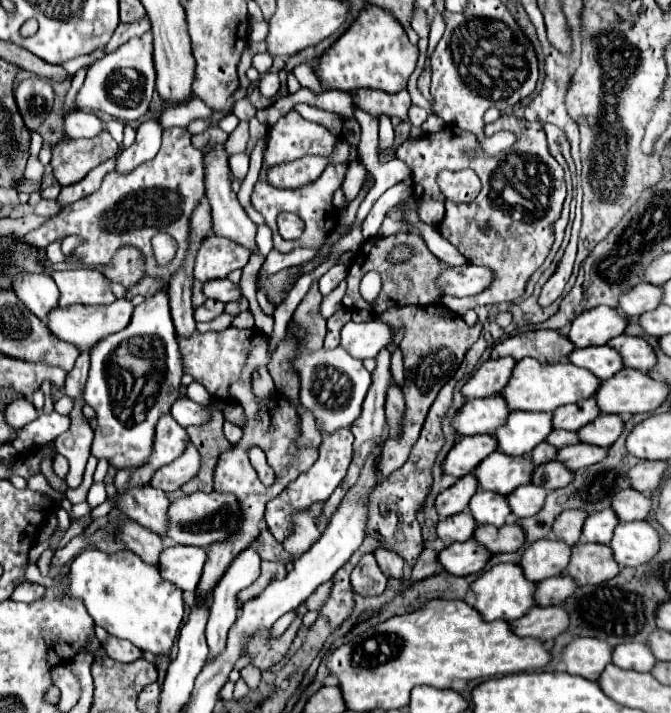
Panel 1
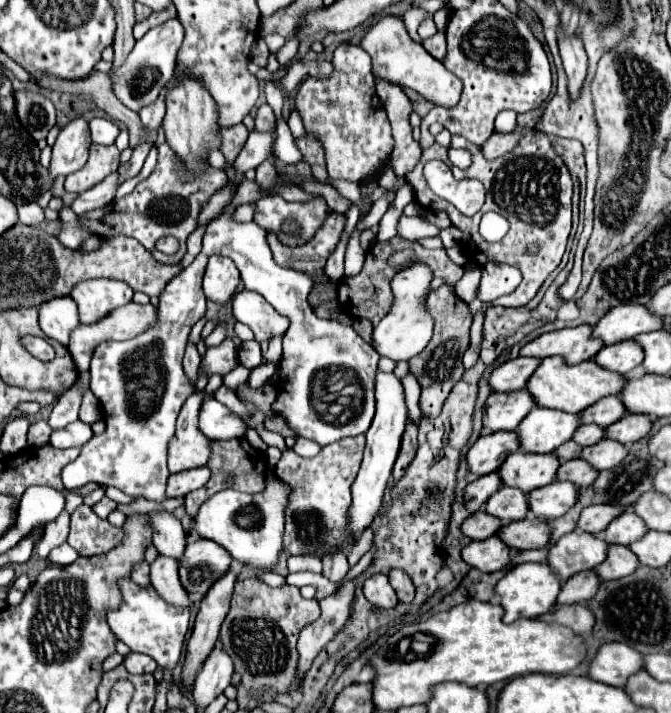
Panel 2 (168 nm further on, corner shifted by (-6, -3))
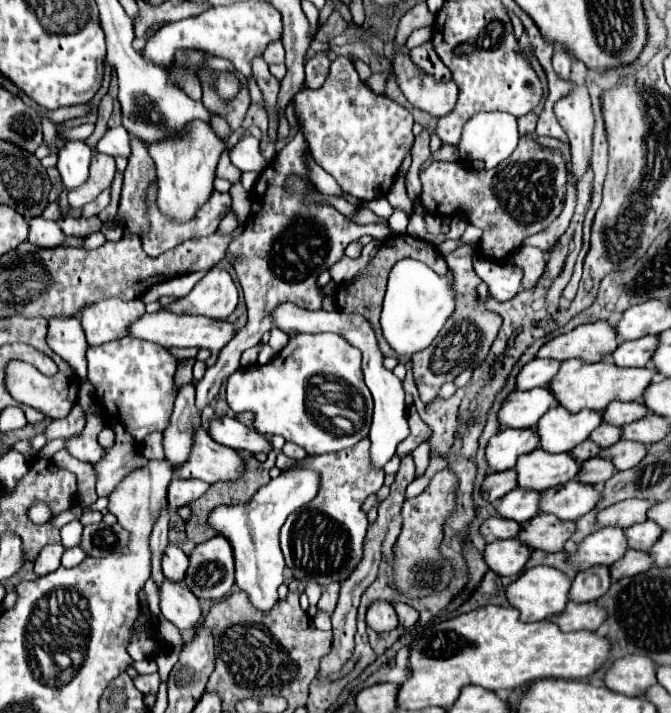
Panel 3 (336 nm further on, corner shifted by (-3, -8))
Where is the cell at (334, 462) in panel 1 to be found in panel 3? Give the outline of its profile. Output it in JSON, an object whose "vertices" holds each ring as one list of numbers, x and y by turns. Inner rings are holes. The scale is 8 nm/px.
{"vertices":[[361,439,351,449,317,455,299,465,317,469,321,473,321,487,317,497,305,507,291,513,281,527,279,545,285,565,295,579,311,579,321,587,345,581,363,557,363,539,367,533,367,513,361,509,365,499,383,487,383,469,375,469,369,459,369,439]]}

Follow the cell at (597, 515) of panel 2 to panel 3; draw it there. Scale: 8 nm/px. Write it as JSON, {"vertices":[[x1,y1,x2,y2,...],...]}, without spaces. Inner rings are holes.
{"vertices":[[627,499,627,501,615,503,615,505,611,505,599,513,595,529,601,529,601,527,627,529,635,523,643,523,643,521,647,521,647,509,649,507,651,507,651,503,643,501,643,499]]}

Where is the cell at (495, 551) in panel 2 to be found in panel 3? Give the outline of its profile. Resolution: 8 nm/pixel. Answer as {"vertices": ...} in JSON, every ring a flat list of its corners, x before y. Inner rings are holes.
{"vertices":[[517,539,493,541,485,547,485,561,497,575,517,575,531,557,531,551,529,545,523,545]]}

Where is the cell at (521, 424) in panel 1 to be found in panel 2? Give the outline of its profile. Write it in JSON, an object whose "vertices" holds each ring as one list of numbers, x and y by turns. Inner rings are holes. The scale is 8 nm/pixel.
{"vertices":[[532,408,518,426,520,448,528,454,548,454,568,442,578,428,578,414]]}

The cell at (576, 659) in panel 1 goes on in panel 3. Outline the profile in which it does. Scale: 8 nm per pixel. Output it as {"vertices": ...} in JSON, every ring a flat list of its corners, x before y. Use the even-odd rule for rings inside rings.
{"vertices":[[625,655,617,659,605,675,605,685,623,695,643,695,655,685,655,663,643,655]]}

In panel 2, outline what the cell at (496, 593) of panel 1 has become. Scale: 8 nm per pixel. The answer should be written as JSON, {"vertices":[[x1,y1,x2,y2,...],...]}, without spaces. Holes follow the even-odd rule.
{"vertices":[[528,562,528,564,520,564,516,568,510,568,504,578,496,584,496,596,500,598,500,606,504,608,504,620,506,622,514,622,518,618,538,618,542,614,546,614,554,604,556,604,556,596,560,592,560,578,554,576,554,572,550,570,548,564,536,564,536,562]]}

